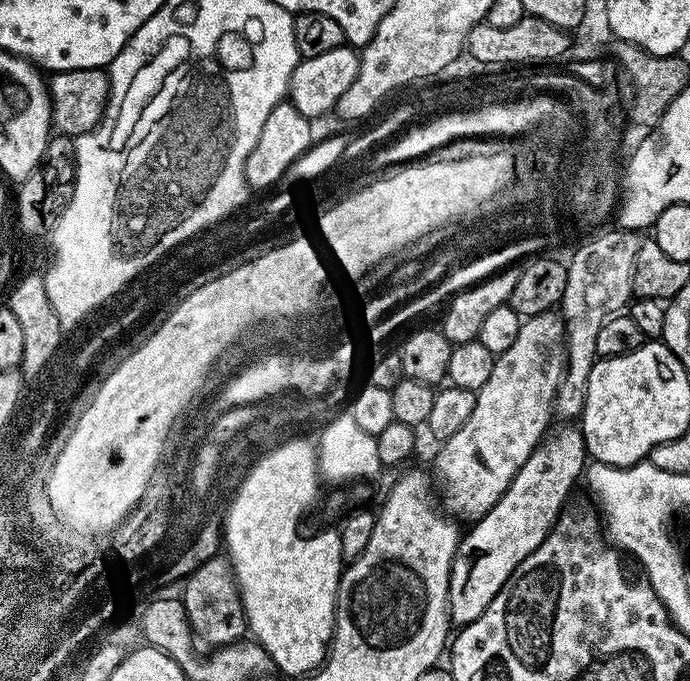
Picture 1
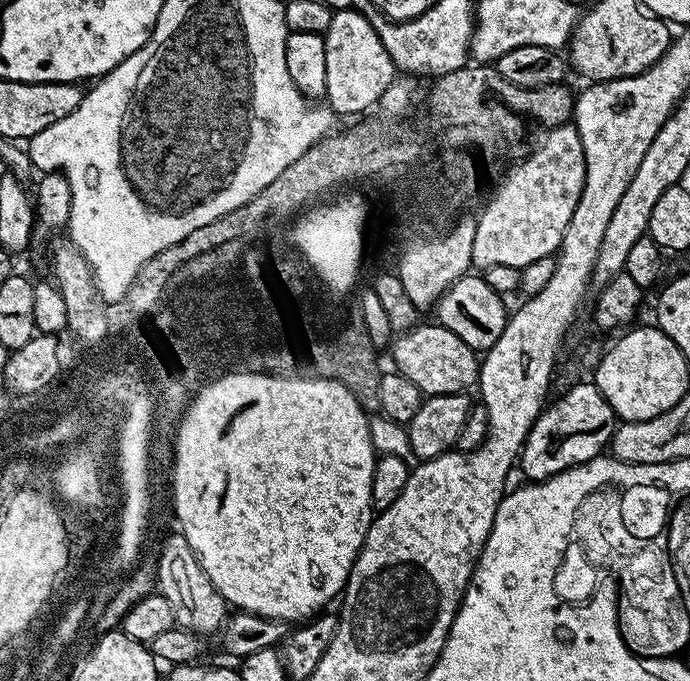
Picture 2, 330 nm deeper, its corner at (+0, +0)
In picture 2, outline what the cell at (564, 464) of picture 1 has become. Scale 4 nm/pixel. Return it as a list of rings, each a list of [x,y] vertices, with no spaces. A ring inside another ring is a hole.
[[[595,383],[576,384],[554,400],[532,423],[530,434],[524,439],[524,449],[518,457],[519,471],[521,468],[532,482],[549,480],[559,472],[588,463],[601,455],[618,427],[616,411],[596,389]]]

